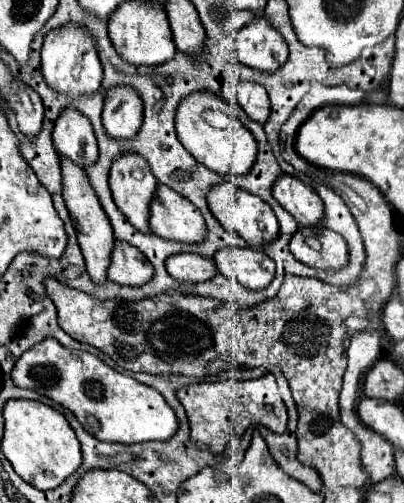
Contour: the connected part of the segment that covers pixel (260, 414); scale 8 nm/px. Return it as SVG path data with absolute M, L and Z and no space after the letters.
M273 374L245 382L225 380L215 384L191 384L181 388L177 392L177 398L187 412L191 424L191 440L207 444L213 454L223 454L231 436L241 438L251 426L265 426L275 434L283 434L287 430L287 410Z

